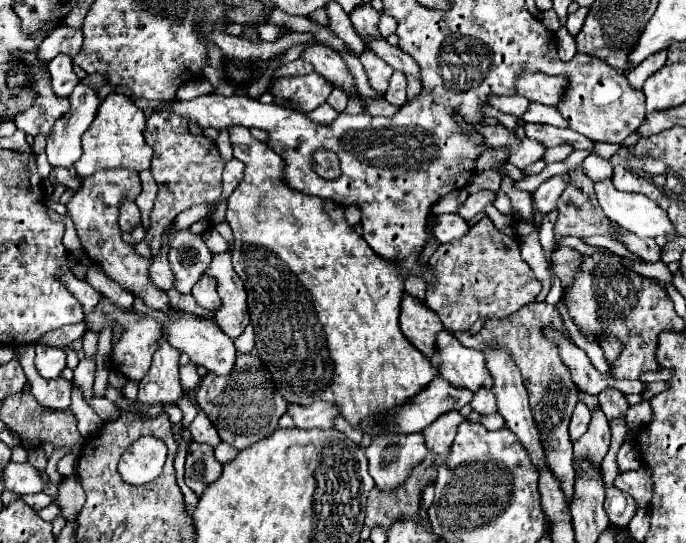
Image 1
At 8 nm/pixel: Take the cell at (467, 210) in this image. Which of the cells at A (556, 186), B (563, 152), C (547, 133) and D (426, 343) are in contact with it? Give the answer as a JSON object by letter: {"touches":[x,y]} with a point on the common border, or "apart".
{"A":"apart","B":"apart","C":"apart","D":"apart"}

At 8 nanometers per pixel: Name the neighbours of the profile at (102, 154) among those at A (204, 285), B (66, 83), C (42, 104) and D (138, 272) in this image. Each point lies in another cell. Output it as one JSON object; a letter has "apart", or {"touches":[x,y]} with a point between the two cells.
{"A":"apart","B":"apart","C":"apart","D":{"touches":[111,170]}}

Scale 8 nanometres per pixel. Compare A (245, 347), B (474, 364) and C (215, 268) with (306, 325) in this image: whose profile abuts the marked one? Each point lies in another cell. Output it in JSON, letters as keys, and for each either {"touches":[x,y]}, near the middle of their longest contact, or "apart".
{"A":{"touches":[253,335]},"B":{"touches":[434,364]},"C":{"touches":[243,285]}}

